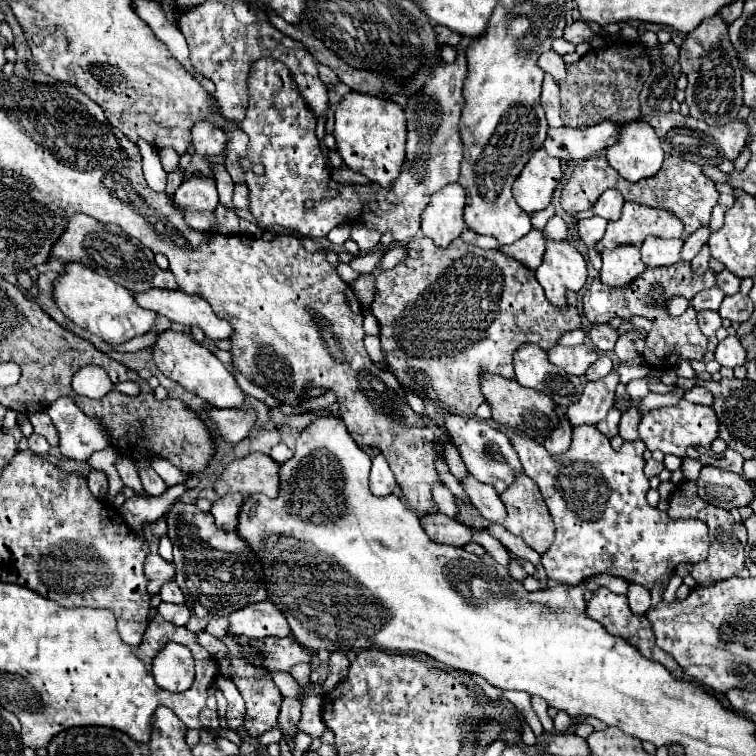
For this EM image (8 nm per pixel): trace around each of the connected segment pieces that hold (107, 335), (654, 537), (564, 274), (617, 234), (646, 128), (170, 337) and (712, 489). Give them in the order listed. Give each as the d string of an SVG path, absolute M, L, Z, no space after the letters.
M70 264L66 272L56 278L54 300L66 318L110 344L122 344L126 340L142 336L152 330L158 320L158 314L154 310L144 310L136 306L136 298L130 290L84 264Z
M588 424L574 428L572 444L568 452L564 452L562 456L550 456L542 444L518 432L510 436L510 442L520 456L524 472L538 484L556 524L554 544L548 548L548 552L542 554L542 566L548 578L566 586L578 586L582 580L590 576L610 574L652 588L652 584L658 580L662 584L668 584L668 578L674 572L676 564L680 562L694 564L708 556L710 536L708 526L704 526L704 522L672 520L666 512L648 506L646 492L650 490L650 484L648 478L644 476L642 452L646 450L646 446L642 440L624 442L624 446L616 452L612 450L610 440L604 438L604 434L596 430L596 426Z
M548 238L536 278L552 304L566 306L566 290L578 292L586 284L586 260L570 242Z
M626 202L622 216L614 222L608 222L606 234L596 244L596 250L602 252L620 244L640 246L650 234L660 238L680 238L682 230L684 226L676 214L668 210L656 210L652 206L640 206L636 202Z
M630 122L622 126L618 142L608 148L608 162L628 182L640 182L658 174L664 150L650 124Z
M166 330L158 336L158 342L154 344L154 362L160 372L164 372L168 378L176 380L186 390L198 394L202 400L216 408L242 408L244 406L244 392L238 386L232 372L202 344L194 342L186 334L178 334L172 330Z
M704 466L700 470L698 494L706 502L724 510L748 506L750 500L754 498L752 486L748 486L748 482L740 474L728 470L722 472L714 466Z

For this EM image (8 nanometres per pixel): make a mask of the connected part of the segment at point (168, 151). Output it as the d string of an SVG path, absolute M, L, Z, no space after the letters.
M164 148L164 150L158 150L158 154L160 154L160 160L162 160L162 166L164 166L164 170L170 174L170 172L174 172L176 168L178 168L178 154L172 150L172 148Z

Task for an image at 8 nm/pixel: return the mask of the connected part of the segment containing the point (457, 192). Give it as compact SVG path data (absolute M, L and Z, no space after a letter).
M458 182L444 186L432 194L430 204L422 212L422 232L432 238L438 246L448 246L454 238L466 230L466 222L462 218L466 192Z

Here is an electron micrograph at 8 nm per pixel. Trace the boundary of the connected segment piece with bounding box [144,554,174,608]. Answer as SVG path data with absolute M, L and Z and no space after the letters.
M148 554L148 560L144 562L144 576L148 580L148 594L152 596L150 606L157 608L162 602L158 590L166 580L174 578L174 564L166 562L160 554Z

